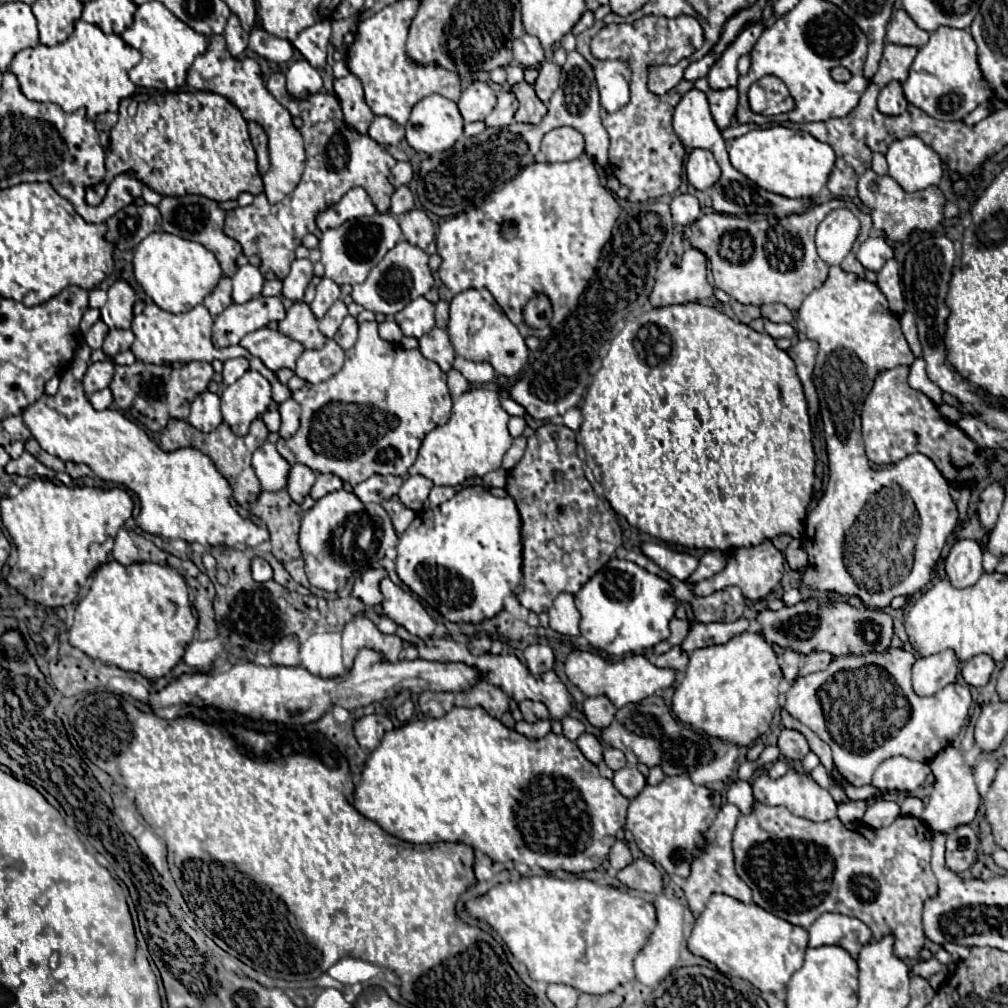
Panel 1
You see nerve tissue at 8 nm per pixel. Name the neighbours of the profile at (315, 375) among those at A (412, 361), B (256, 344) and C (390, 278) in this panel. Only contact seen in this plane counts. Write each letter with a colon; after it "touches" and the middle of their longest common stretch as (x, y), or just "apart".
A: touches (331, 375)
B: touches (298, 358)
C: apart

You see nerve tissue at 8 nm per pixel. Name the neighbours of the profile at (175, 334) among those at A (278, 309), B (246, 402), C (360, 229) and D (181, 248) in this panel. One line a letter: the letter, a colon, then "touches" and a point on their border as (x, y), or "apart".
A: touches (212, 342)
B: touches (266, 379)
C: apart
D: touches (171, 311)

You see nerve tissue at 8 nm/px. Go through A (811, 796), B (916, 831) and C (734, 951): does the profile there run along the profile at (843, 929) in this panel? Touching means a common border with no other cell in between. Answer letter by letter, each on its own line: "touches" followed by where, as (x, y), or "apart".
A: apart
B: touches (846, 915)
C: touches (807, 937)

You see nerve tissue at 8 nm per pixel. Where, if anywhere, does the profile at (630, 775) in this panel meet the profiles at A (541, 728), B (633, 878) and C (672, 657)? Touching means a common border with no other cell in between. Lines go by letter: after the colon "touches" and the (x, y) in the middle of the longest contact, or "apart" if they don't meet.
A: apart
B: apart
C: apart

